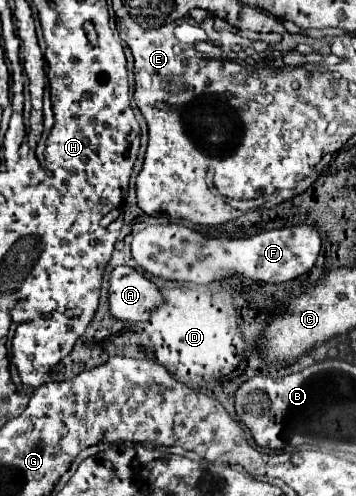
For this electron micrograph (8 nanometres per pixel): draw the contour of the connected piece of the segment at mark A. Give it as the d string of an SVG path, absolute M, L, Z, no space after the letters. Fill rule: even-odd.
M116 267L108 287L110 315L118 321L146 321L150 311L162 303L154 283L132 267Z

